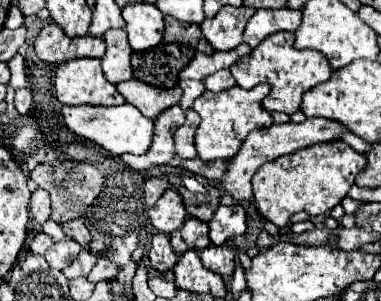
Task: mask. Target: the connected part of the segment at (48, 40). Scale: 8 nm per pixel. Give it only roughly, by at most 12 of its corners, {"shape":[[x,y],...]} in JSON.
{"shape":[[56,23],[42,27],[34,49],[54,65],[78,57],[100,59],[100,37],[68,37]]}

